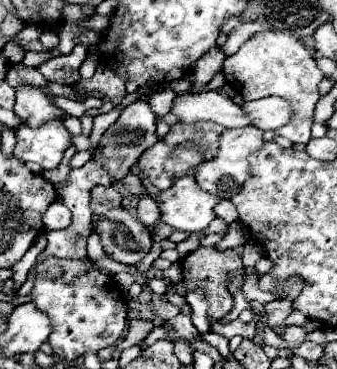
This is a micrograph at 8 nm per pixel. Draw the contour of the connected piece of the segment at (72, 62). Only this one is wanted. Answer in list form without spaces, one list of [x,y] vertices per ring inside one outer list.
[[[79,43],[71,51],[71,55],[67,55],[67,57],[61,55],[61,57],[49,59],[49,61],[41,63],[37,69],[41,71],[41,75],[47,81],[57,81],[57,83],[63,83],[63,85],[73,85],[73,81],[81,79],[79,77],[79,67],[85,61],[87,51],[89,51],[89,45]]]

